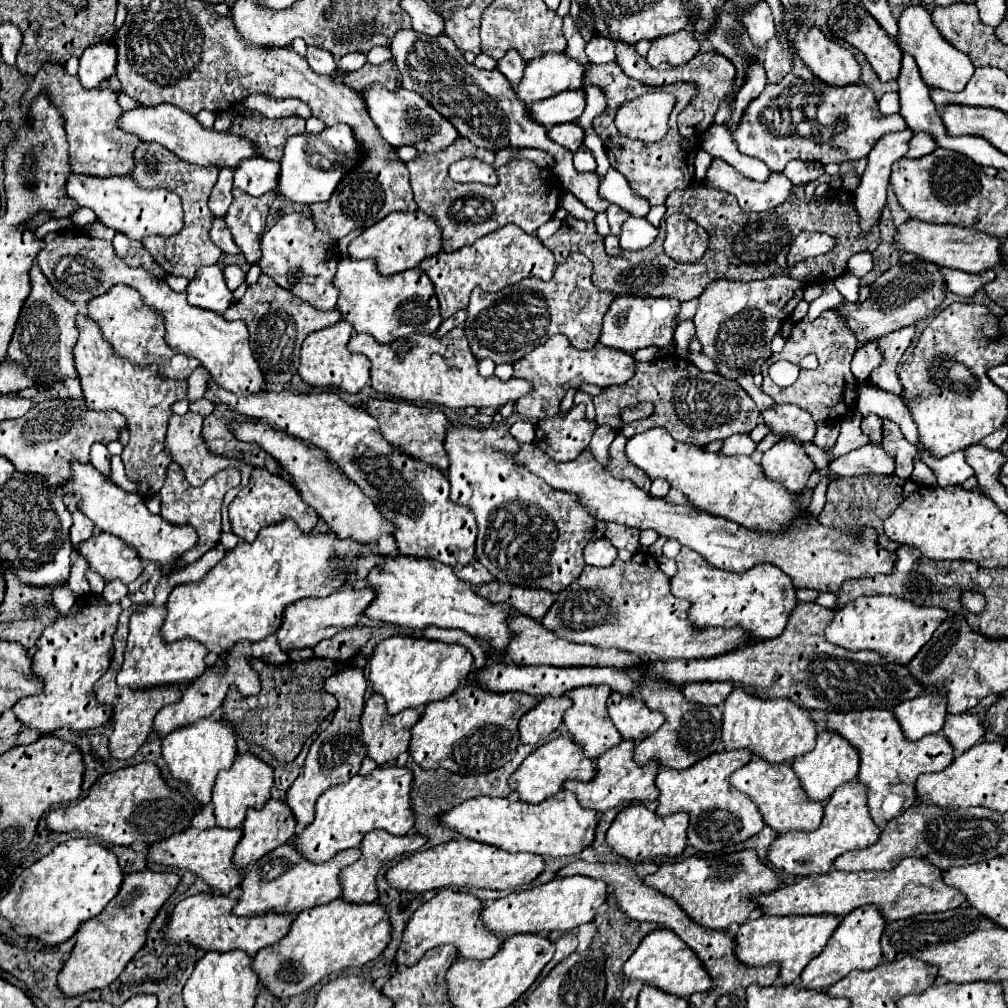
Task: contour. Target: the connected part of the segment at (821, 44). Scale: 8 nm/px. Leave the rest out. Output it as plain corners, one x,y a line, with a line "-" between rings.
799,25
799,31
793,41
797,55
815,75
819,75
823,83
831,83
833,87
859,83
861,67
855,61
853,53
843,45
827,39
821,29
813,25

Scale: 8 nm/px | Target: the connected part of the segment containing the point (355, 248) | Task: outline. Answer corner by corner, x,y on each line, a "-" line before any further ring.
421,211
415,213
391,213
375,225
367,227
357,239
349,243
351,259
377,259
377,269
383,275
395,275
417,267
425,257
437,255
441,251
441,227
429,215

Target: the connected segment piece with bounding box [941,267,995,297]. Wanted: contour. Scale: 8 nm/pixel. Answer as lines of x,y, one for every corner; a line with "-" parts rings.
941,267
941,275
943,275
943,281
947,283
949,291
957,293
961,297
975,295
977,289
981,289
985,283
989,283
995,277
993,271
969,275
969,273
963,273
963,271
957,271
957,269
949,269
949,267

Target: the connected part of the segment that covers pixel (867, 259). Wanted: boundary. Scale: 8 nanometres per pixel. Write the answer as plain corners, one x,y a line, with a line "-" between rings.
866,251
853,255
847,263
847,272
858,278
865,276
872,268
872,254

